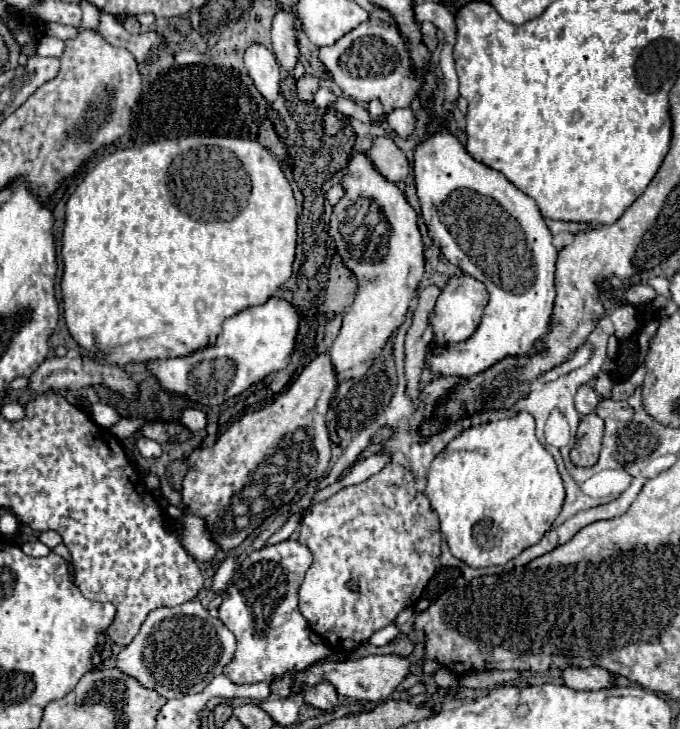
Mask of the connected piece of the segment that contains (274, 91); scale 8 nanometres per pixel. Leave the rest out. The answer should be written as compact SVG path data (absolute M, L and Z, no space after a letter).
M252 44L244 52L244 64L258 92L268 102L274 102L280 96L280 66L274 54L262 44Z

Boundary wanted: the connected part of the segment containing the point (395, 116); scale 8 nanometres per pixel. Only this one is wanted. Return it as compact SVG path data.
M400 108L400 110L394 110L390 116L388 116L388 124L390 128L402 136L402 138L410 138L410 132L414 128L414 114L410 108Z

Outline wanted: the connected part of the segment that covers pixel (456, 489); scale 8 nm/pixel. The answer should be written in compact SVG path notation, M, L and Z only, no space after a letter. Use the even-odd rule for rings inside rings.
M518 412L512 418L464 430L434 458L426 480L424 494L440 518L440 528L450 552L472 568L506 564L522 550L538 544L564 504L564 484L556 462L538 442L534 434L534 418L528 412Z

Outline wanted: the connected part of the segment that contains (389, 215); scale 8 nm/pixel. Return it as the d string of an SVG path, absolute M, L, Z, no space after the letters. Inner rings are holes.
M364 152L350 154L346 174L340 186L344 188L344 196L332 210L328 234L334 240L336 252L342 256L344 266L356 276L358 292L356 292L354 304L344 314L342 328L330 348L330 360L332 360L332 366L336 368L336 378L348 380L354 376L362 376L372 366L374 358L382 352L388 338L404 322L410 300L414 298L418 282L424 274L424 248L422 248L422 236L418 230L418 214L408 204L404 190L392 184L388 178L380 176L380 172L376 172L376 166Z

